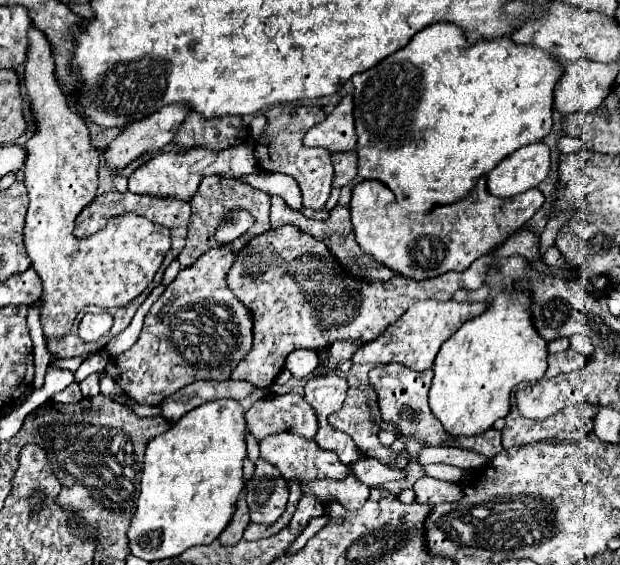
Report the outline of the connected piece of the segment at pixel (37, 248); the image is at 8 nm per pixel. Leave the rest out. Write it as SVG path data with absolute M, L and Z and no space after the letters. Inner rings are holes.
M30 26L30 30L28 30L28 46L30 46L30 48L28 48L28 52L26 52L26 62L24 62L24 84L26 84L26 92L28 92L30 110L32 110L32 116L34 116L36 130L34 130L32 138L26 142L28 162L26 162L26 168L24 168L24 184L26 184L26 188L28 188L30 206L28 206L26 228L24 228L24 246L26 246L26 252L28 252L30 260L32 260L32 268L38 272L38 276L42 278L42 284L44 284L44 292L42 292L42 296L44 296L44 304L42 304L42 328L44 328L44 336L46 336L46 338L58 338L58 336L64 336L64 334L72 328L72 324L74 324L74 320L76 320L76 314L78 314L86 304L98 304L98 306L124 306L124 304L128 304L132 298L136 298L142 290L146 290L146 288L148 288L148 284L152 282L152 278L154 278L154 274L156 274L158 266L162 264L164 254L166 254L166 252L168 252L168 248L170 248L170 232L168 232L166 228L162 228L160 224L154 224L154 222L150 222L150 220L147 220L143 216L128 213L111 218L105 228L99 230L90 238L78 239L74 234L72 234L76 216L78 216L78 214L80 214L80 210L82 210L84 206L88 206L88 204L90 204L90 200L96 196L96 188L98 188L98 162L100 162L100 156L98 156L96 148L92 146L92 142L90 142L88 128L86 128L84 120L82 120L82 118L78 118L78 116L68 108L68 104L66 104L66 98L64 98L64 94L62 94L62 90L60 90L60 84L58 84L58 78L56 78L54 54L52 54L52 48L50 48L48 38L44 36L44 32L40 32L38 28ZM58 184L60 184L60 186L64 186L64 188L56 190L54 186L58 186Z

